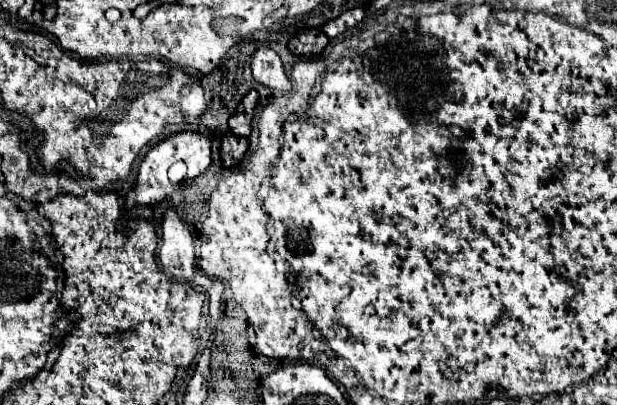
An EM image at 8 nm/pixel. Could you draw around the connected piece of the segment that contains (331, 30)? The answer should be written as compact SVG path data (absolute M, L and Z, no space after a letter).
M334 18L334 20L330 20L330 22L326 22L324 26L322 26L322 32L328 36L328 38L336 38L338 34L342 34L346 30L346 24L342 22L342 18Z

